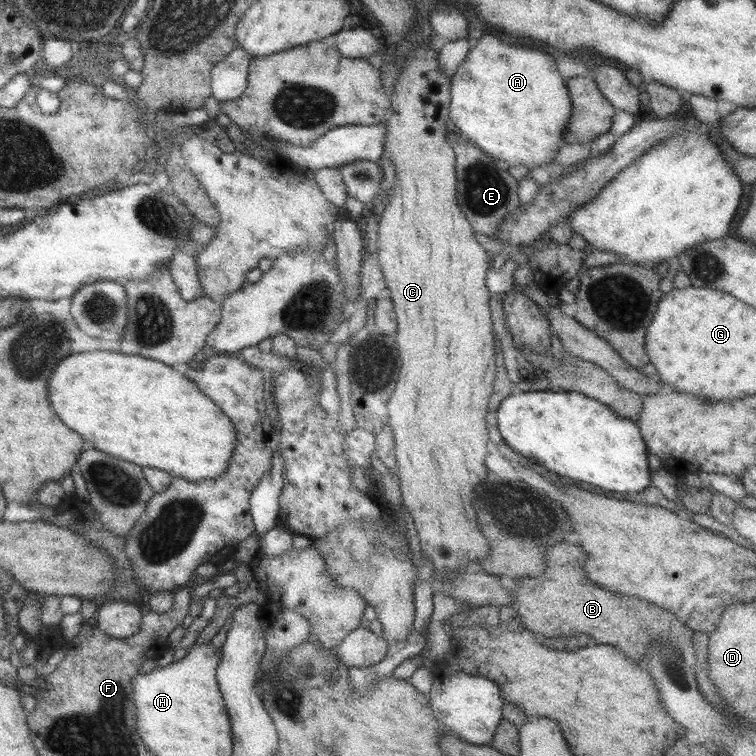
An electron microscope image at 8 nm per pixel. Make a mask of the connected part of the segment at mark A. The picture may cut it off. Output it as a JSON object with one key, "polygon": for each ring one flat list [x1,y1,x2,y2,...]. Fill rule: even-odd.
{"polygon":[[485,34,481,36,476,42,476,45,471,49,467,56,463,59,463,62,459,65,459,68,455,71,450,78,449,89,449,106,448,106,448,118,453,122,453,126,457,128,459,134,471,141,477,148,483,150,484,153,492,157,493,159,501,160,501,164,511,164,511,166,526,166,528,169,534,169,538,166,545,166,550,162,554,162,554,156,557,149,560,148,564,142,563,131,567,128,568,120,572,111,572,104,568,95,566,83,563,82,563,78,559,76,557,68,555,68,555,62,549,54,537,50,537,48,529,48,529,46,517,46,517,44,511,44,507,38,499,38,497,34]]}

